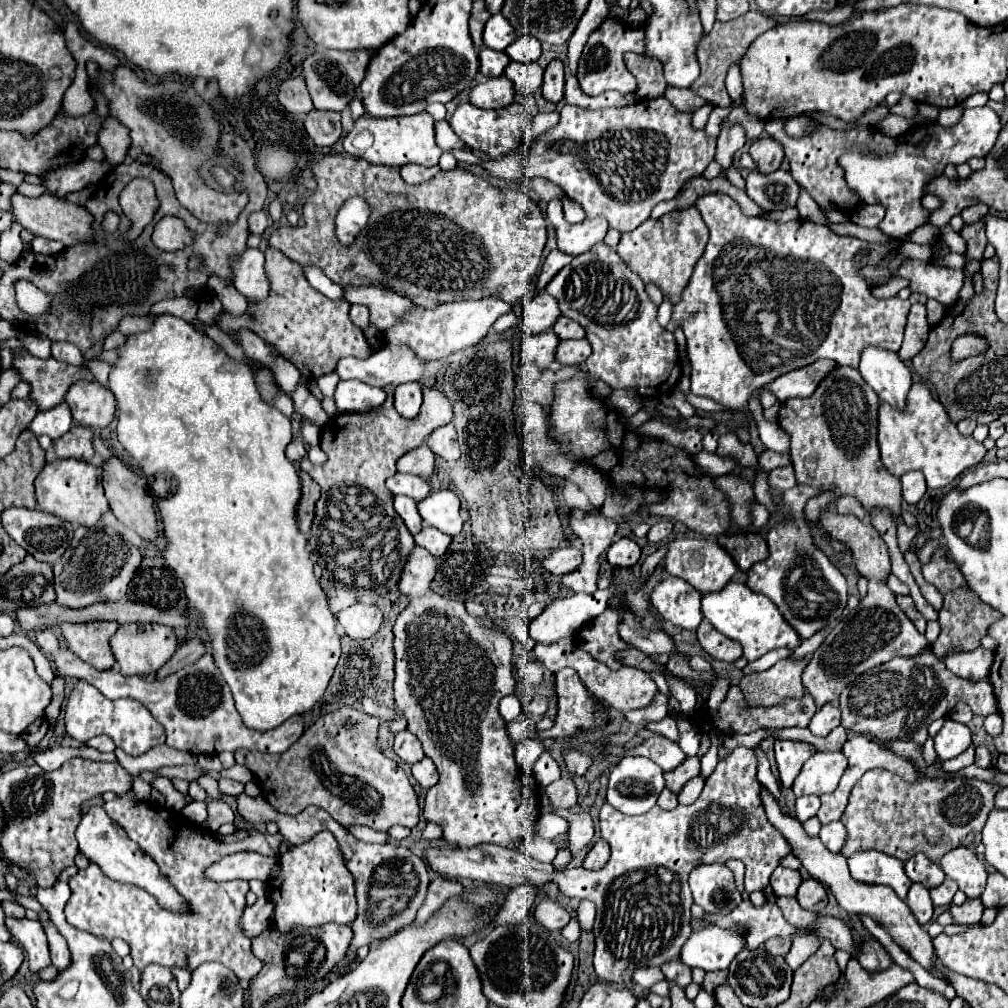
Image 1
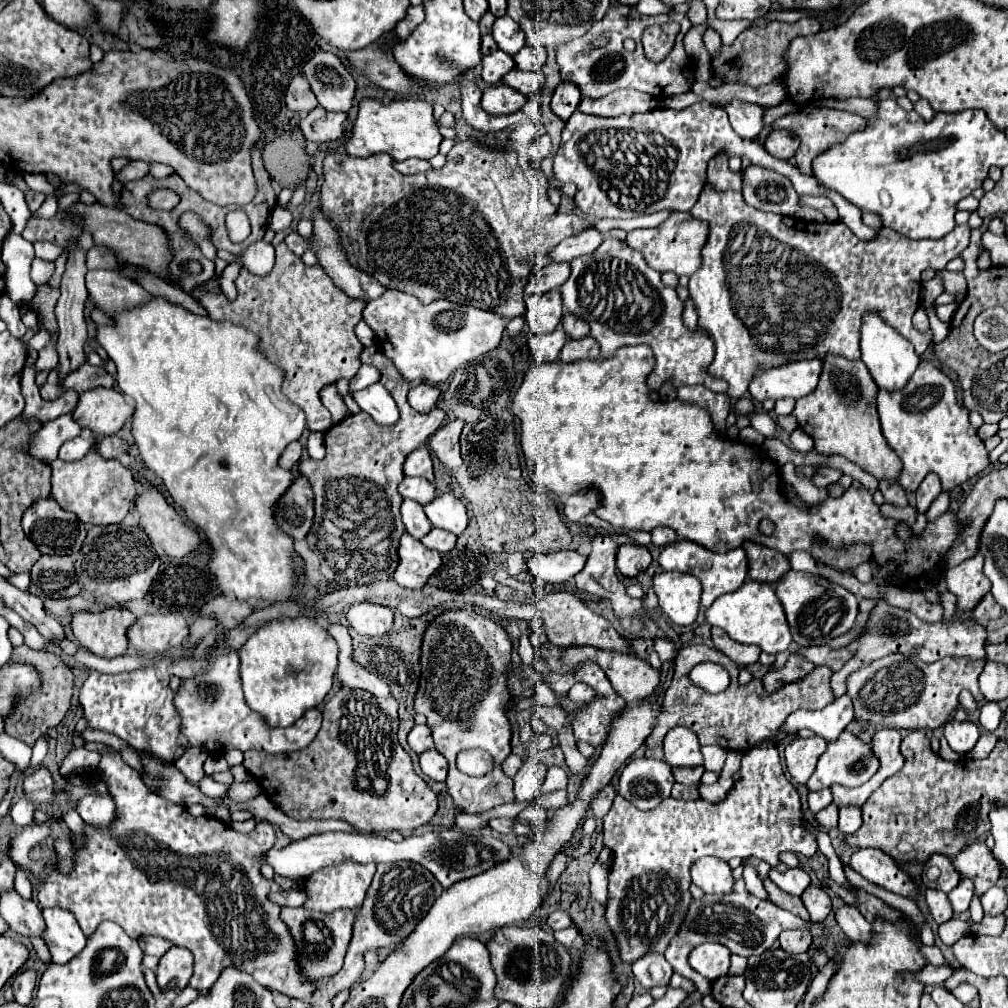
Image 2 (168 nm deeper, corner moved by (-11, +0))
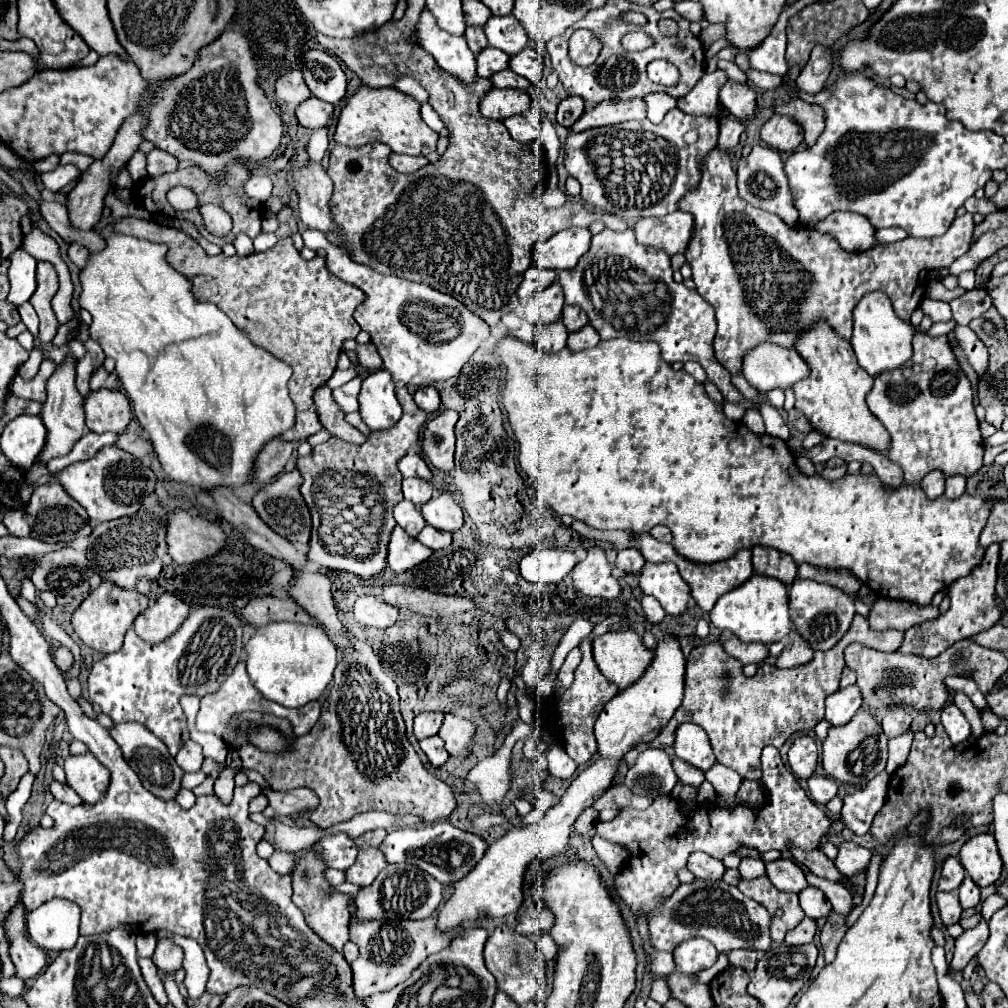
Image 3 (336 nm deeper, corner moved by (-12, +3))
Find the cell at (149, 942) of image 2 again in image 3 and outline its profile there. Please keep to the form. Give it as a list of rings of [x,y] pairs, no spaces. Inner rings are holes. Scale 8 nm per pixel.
[[[162,930],[158,932],[158,938],[170,938],[174,940],[178,946],[182,946],[184,950],[184,960],[182,960],[182,968],[186,972],[186,990],[192,998],[198,998],[200,992],[206,990],[206,982],[208,982],[208,966],[206,966],[206,960],[204,960],[204,954],[202,954],[202,948],[186,938],[186,936],[174,936],[172,932],[168,930]]]

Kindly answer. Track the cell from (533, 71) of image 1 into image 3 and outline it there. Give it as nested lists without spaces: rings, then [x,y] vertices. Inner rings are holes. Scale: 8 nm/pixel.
[[[510,68],[502,70],[502,72],[496,72],[492,78],[490,78],[492,86],[494,88],[516,88],[516,90],[526,90],[530,86],[528,80],[524,80],[522,76],[514,74]]]

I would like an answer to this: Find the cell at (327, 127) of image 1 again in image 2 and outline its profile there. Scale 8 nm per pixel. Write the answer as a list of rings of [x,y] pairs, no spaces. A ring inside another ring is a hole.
[[[315,107],[311,113],[307,113],[299,127],[305,135],[307,141],[317,141],[317,143],[327,143],[327,141],[337,141],[345,135],[345,123],[347,113],[331,113],[325,111],[323,107]]]

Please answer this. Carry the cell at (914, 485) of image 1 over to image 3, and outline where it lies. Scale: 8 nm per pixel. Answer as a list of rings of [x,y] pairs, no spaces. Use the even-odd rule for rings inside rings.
[[[932,470],[924,476],[920,486],[922,486],[922,490],[926,492],[928,498],[938,498],[938,496],[944,494],[944,482],[946,482],[944,474],[940,474],[938,470]]]

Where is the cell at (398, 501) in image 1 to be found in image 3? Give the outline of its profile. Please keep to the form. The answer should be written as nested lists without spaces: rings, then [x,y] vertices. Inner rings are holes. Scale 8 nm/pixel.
[[[402,500],[400,504],[396,504],[394,518],[396,518],[396,524],[402,526],[408,536],[418,536],[420,530],[426,526],[422,512],[410,500]]]

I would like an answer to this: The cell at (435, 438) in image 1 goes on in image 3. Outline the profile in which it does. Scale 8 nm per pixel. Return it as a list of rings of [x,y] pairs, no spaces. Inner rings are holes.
[[[444,410],[430,418],[424,426],[422,454],[438,470],[450,472],[454,468],[454,424],[458,420],[456,410]]]

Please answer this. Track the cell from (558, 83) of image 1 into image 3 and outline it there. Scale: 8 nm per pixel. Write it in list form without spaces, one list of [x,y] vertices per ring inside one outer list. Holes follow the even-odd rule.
[[[570,96],[562,100],[558,106],[558,114],[556,114],[558,124],[564,128],[570,128],[582,116],[582,112],[584,112],[584,102],[578,96]]]

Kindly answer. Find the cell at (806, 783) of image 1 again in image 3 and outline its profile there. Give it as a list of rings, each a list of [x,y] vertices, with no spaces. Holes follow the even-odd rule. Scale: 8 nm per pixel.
[[[860,710],[846,726],[830,728],[822,744],[822,766],[826,774],[838,782],[860,784],[860,780],[864,780],[866,784],[876,774],[884,772],[886,760],[888,760],[888,736],[884,736],[884,730],[868,710]]]

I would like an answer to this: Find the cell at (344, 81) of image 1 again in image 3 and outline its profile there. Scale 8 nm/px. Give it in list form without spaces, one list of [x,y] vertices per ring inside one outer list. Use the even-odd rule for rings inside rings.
[[[308,50],[304,54],[304,82],[312,96],[338,104],[346,94],[346,76],[334,56],[324,50]]]

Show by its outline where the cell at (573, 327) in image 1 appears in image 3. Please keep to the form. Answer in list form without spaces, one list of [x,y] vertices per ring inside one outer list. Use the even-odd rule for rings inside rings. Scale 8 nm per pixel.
[[[564,306],[562,324],[568,328],[568,332],[576,332],[588,324],[588,316],[578,306]]]

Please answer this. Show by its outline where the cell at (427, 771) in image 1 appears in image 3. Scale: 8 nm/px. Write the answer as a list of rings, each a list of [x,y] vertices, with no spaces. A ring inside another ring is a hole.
[[[432,736],[432,738],[426,738],[426,740],[420,740],[420,748],[426,752],[426,756],[430,758],[432,766],[440,766],[448,758],[448,752],[444,748],[444,740],[440,740],[440,736]]]

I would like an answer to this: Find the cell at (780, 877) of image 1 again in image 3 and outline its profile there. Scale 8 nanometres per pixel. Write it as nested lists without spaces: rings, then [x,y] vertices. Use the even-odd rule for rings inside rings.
[[[774,860],[774,862],[766,862],[766,876],[770,878],[770,882],[782,890],[782,892],[800,892],[808,886],[802,868],[794,862],[794,860]]]

